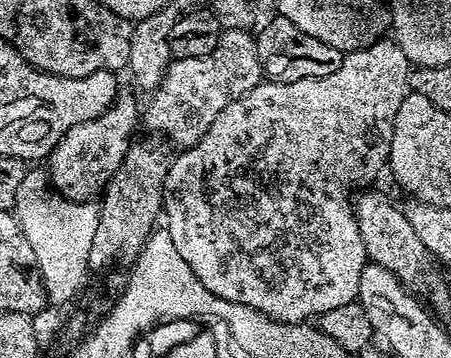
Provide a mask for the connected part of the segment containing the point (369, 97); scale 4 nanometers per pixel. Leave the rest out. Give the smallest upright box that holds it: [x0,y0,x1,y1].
[161,37,411,323]

